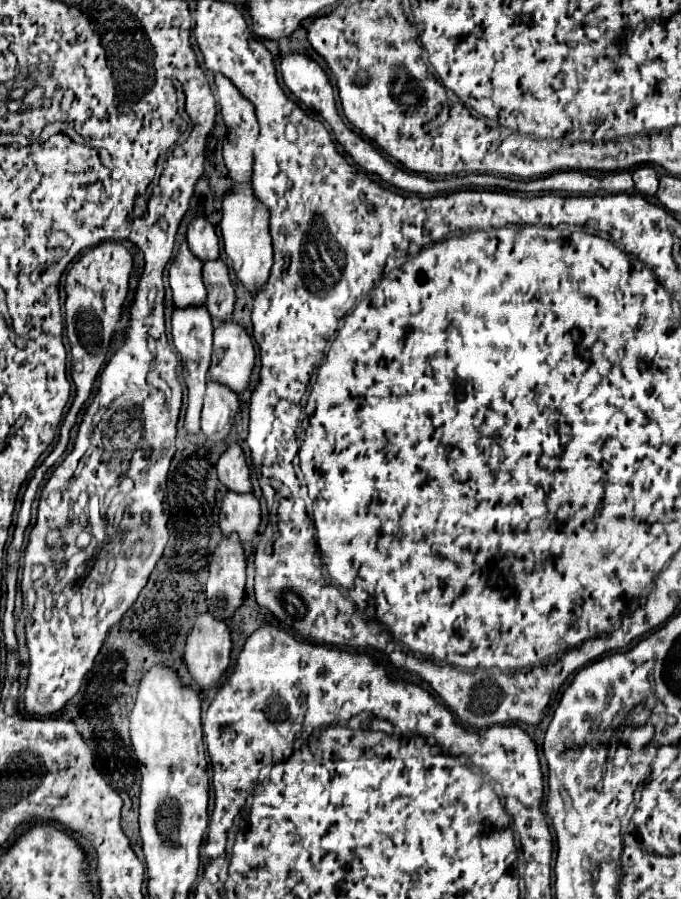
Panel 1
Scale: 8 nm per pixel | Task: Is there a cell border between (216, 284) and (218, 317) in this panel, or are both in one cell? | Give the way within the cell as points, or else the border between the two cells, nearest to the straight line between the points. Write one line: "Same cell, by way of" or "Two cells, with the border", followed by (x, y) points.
Same cell, by way of (215, 312)

